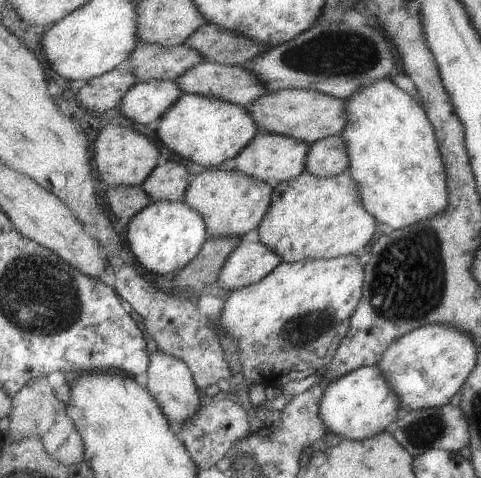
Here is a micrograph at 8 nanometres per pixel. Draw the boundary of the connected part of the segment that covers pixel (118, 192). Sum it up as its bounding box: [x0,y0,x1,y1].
[105,185,154,222]

